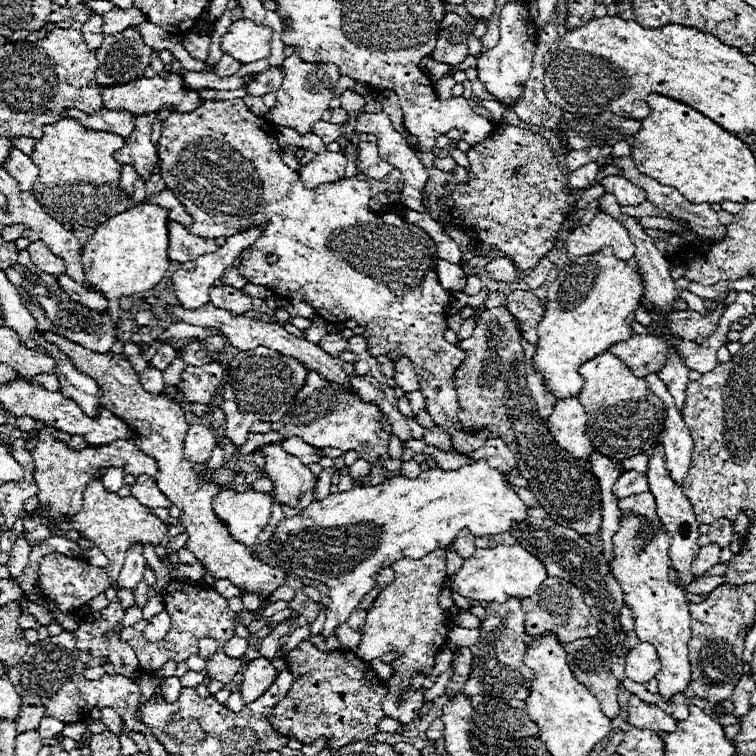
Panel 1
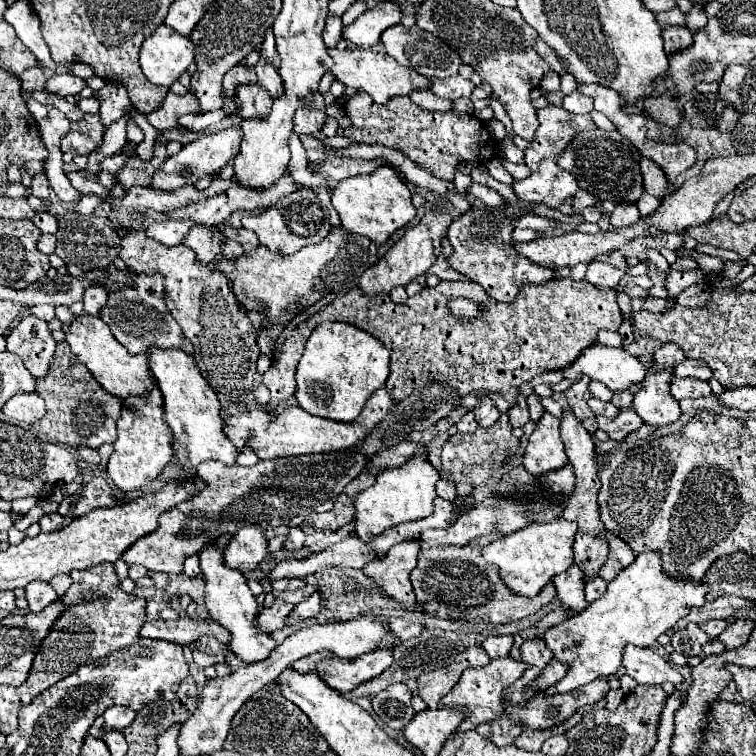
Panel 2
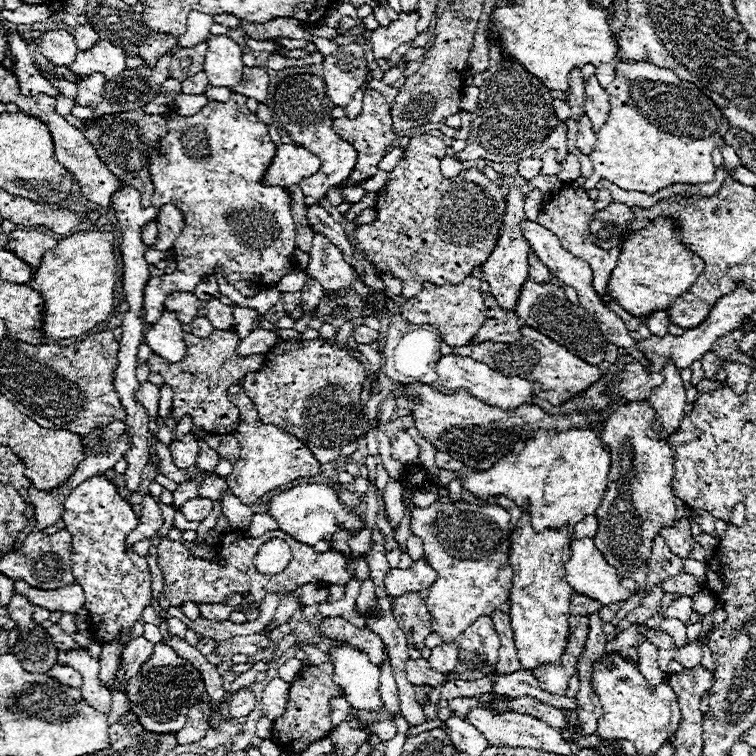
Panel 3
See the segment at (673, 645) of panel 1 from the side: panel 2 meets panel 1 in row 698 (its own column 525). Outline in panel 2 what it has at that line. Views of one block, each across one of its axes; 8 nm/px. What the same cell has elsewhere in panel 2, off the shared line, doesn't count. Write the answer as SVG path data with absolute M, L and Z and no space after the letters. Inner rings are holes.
M498 658L492 660L488 666L484 668L470 668L464 670L464 674L460 676L458 684L440 700L440 706L458 706L458 708L466 708L466 718L462 720L462 724L456 728L456 732L466 732L466 730L474 730L478 724L482 722L490 722L496 716L500 716L502 712L502 698L504 698L504 690L514 684L526 670L526 664L520 660L512 660L512 658Z

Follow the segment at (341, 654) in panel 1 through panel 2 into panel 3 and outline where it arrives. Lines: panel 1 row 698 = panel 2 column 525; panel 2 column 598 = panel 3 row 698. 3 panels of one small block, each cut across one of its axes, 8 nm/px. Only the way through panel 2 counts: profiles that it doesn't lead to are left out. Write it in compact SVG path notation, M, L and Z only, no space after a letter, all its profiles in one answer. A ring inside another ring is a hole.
M332 664L308 666L300 670L296 680L292 682L286 710L280 718L274 720L274 726L272 726L272 742L276 742L282 752L302 752L312 742L324 738L332 730L330 698L340 694L340 686L332 680L332 672L334 672Z

